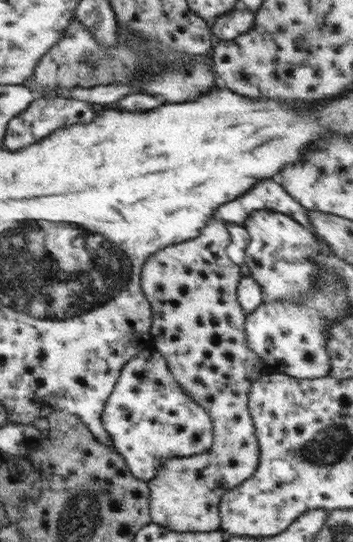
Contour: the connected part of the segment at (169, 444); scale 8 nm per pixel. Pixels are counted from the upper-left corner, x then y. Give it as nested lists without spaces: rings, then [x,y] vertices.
[[[155,348],[143,350],[124,367],[102,422],[132,474],[146,482],[156,477],[162,461],[201,455],[214,444],[212,416],[177,383],[168,360]]]

